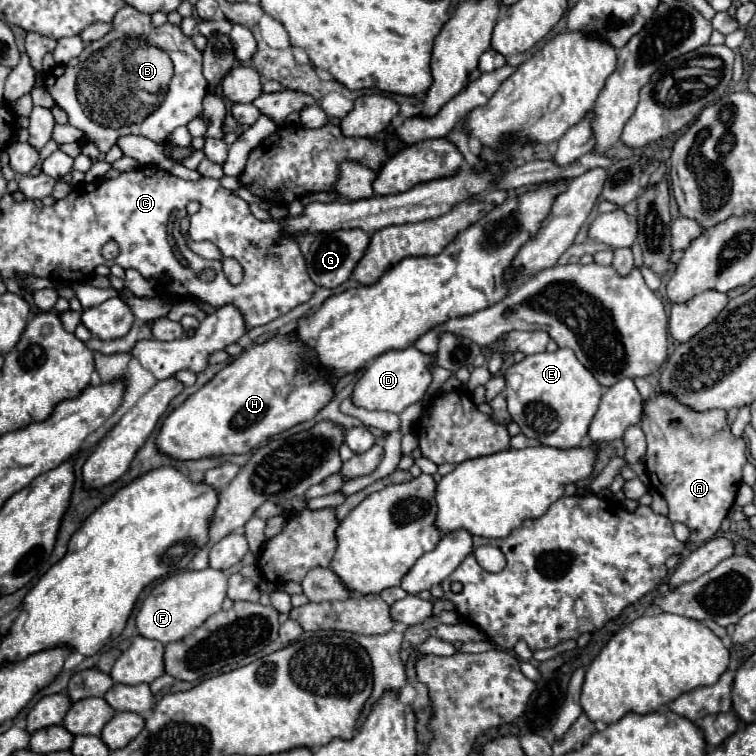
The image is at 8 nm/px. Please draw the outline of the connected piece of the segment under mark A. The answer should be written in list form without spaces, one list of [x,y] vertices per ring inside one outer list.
[[[651,393],[651,397],[643,403],[643,417],[639,421],[645,437],[647,437],[647,455],[645,467],[651,475],[651,485],[669,505],[669,519],[685,523],[691,531],[691,541],[705,543],[715,537],[721,529],[721,521],[727,517],[735,493],[741,481],[741,469],[747,463],[747,441],[743,437],[735,437],[727,423],[727,411],[691,411],[691,407],[683,407],[675,399],[675,395],[667,393]]]

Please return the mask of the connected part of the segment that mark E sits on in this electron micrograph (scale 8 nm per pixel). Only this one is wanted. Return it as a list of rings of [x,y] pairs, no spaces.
[[[571,349],[555,353],[537,353],[515,363],[505,373],[505,397],[513,421],[525,437],[533,437],[543,445],[557,449],[573,449],[581,445],[589,423],[599,407],[603,387],[587,371]]]

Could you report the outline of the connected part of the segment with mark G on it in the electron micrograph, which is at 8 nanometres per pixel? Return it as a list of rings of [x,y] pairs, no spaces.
[[[349,229],[349,231],[331,231],[331,233],[317,233],[315,235],[315,241],[311,243],[309,247],[309,253],[305,255],[307,259],[307,271],[309,271],[309,277],[321,285],[321,287],[327,287],[327,289],[335,289],[339,287],[341,283],[345,283],[355,265],[359,263],[359,259],[363,257],[367,245],[369,245],[369,235],[361,229]]]

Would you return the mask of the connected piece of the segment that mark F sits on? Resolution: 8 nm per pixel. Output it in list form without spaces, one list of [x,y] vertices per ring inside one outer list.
[[[249,551],[244,558],[228,570],[203,569],[203,571],[183,571],[167,577],[159,585],[151,589],[151,593],[141,603],[141,609],[135,617],[137,631],[145,639],[155,639],[163,645],[179,641],[187,637],[191,631],[195,631],[201,623],[205,623],[211,615],[221,611],[221,603],[227,593],[227,579],[238,573],[244,565],[255,564],[256,557]]]

